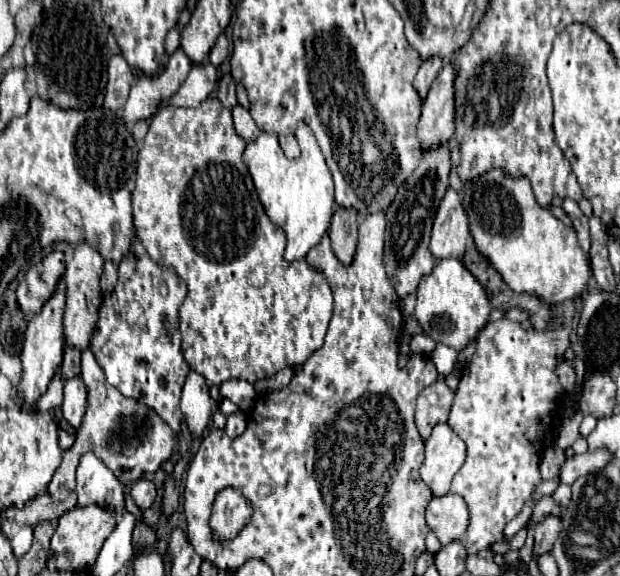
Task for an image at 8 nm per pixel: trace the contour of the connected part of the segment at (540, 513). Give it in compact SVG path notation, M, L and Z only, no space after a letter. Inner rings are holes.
M542 497L538 503L536 503L536 509L534 509L534 521L538 523L540 519L544 519L544 515L562 515L560 513L560 507L558 507L558 503L552 499L552 497Z

